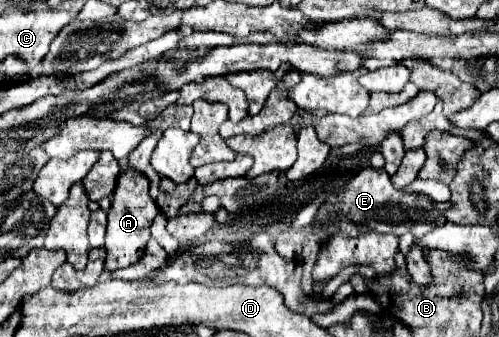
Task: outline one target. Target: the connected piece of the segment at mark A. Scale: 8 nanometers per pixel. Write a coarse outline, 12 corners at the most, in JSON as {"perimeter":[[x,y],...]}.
{"perimeter":[[120,172],[106,230],[106,270],[134,264],[158,214],[150,182]]}

